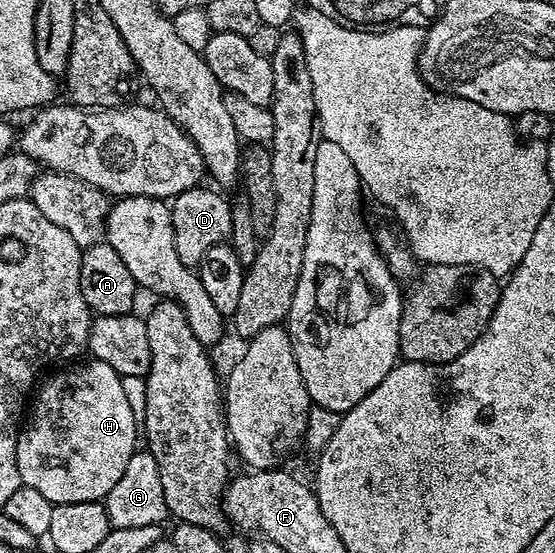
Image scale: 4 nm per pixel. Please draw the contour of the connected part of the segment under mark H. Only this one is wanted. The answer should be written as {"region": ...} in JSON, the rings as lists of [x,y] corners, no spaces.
{"region":[[[91,357],[90,362],[82,361],[86,360],[55,369],[58,371],[37,387],[16,444],[16,464],[20,468],[22,485],[36,488],[36,492],[56,506],[105,500],[116,480],[124,476],[124,468],[128,468],[128,460],[132,460],[140,442],[140,424],[132,416],[122,375],[99,358]]]}

